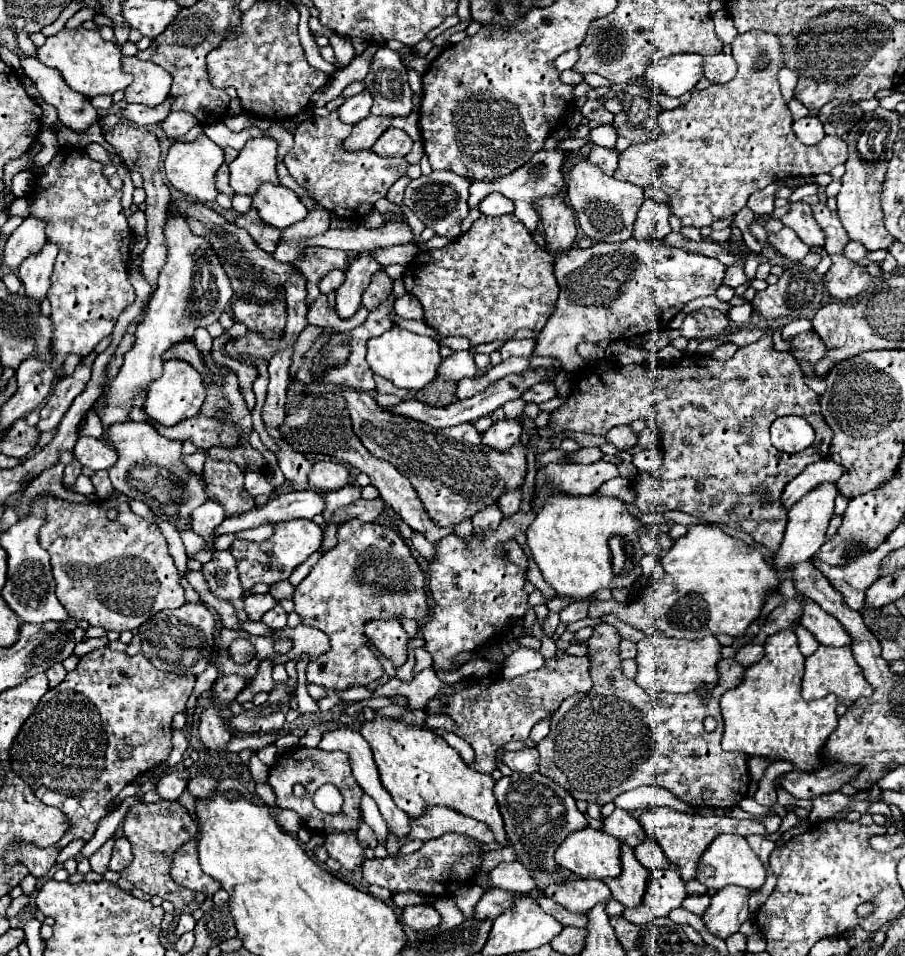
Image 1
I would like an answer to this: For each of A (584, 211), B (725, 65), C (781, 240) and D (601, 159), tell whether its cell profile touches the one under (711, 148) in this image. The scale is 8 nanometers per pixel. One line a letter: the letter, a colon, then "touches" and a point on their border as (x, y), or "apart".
A: touches (627, 181)
B: touches (734, 75)
C: apart
D: touches (618, 164)

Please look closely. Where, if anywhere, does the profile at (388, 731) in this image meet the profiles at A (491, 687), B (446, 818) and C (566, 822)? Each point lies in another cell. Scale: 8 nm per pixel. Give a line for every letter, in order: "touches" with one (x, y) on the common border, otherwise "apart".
A: touches (479, 770)
B: touches (462, 814)
C: touches (499, 810)

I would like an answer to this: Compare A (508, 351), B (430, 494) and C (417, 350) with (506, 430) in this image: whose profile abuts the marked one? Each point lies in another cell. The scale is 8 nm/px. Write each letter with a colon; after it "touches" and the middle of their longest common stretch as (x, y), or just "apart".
A: apart
B: touches (495, 449)
C: apart

